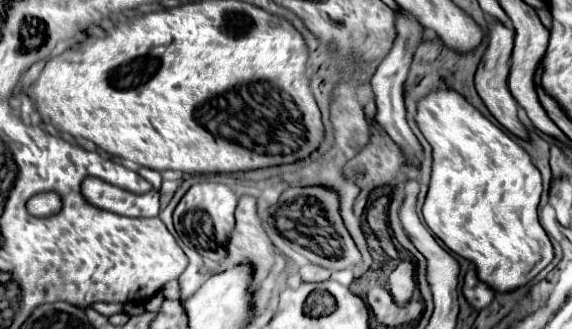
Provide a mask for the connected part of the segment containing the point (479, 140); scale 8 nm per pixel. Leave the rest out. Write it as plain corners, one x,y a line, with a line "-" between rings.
444,88
426,94
418,100
416,124
432,146
432,180
422,206
424,220
432,234
440,238
452,252
474,262
478,278
498,292
508,292
530,282
542,268
546,268
554,250
548,234
538,222
538,202
542,194
542,180
538,168
524,148
494,122
490,122
476,106
472,106
454,88

